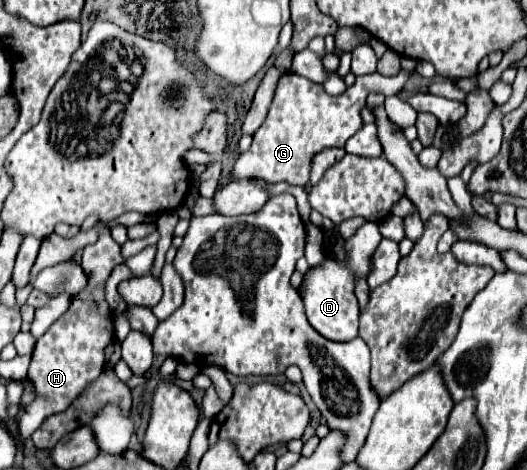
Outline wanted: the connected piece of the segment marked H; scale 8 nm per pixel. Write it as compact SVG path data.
M108 227L100 229L98 243L84 247L82 251L82 269L88 275L88 287L72 297L70 309L56 321L52 327L36 341L32 363L28 369L28 379L36 385L38 399L34 399L20 415L18 431L28 441L30 435L40 427L40 423L72 405L72 401L82 395L92 381L96 381L104 367L104 347L114 337L112 311L104 299L104 281L110 271L122 263L120 245L112 239Z

